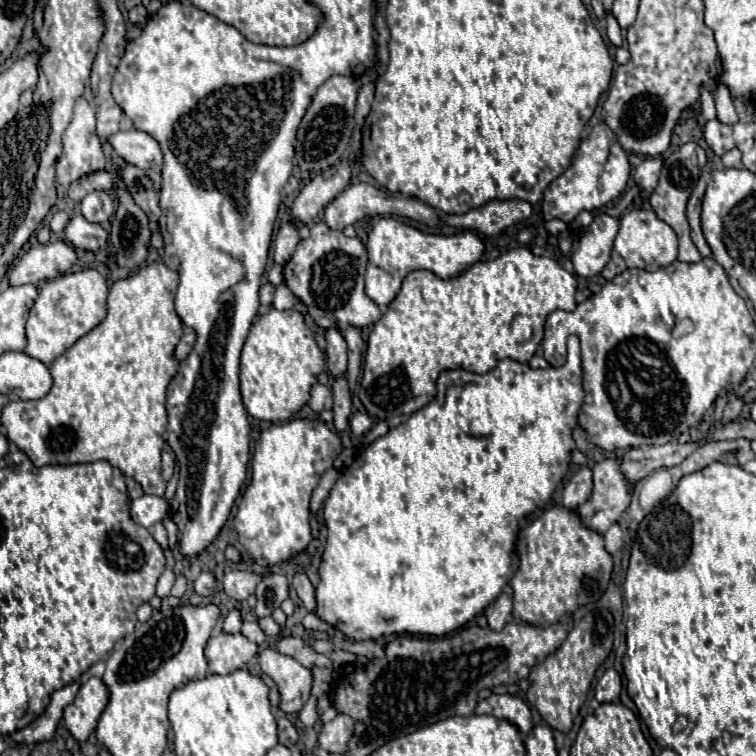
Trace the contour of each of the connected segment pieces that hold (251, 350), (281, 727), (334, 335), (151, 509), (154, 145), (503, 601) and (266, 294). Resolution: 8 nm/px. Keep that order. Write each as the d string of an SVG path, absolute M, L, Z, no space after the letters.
M270 308L264 312L250 328L250 334L242 348L242 362L240 362L240 392L246 410L266 422L284 422L292 418L302 406L310 400L310 388L316 384L316 376L324 370L324 354L318 350L312 330L304 324L304 316L294 310L276 310Z
M278 710L278 714L276 714L276 722L278 722L278 738L280 738L280 744L284 744L284 746L294 746L296 742L298 742L298 732L296 732L296 728L294 728L294 724L286 718L286 714L284 712L280 712Z
M330 328L330 330L324 330L324 336L326 336L326 342L328 342L328 348L326 348L326 358L328 358L328 370L336 376L342 376L346 372L346 366L348 366L348 358L346 358L346 342L344 342L344 336L338 328Z
M144 494L144 496L134 499L130 512L132 512L132 519L136 524L150 528L168 514L168 502L160 496Z
M128 130L128 132L118 132L110 138L112 148L120 158L124 158L128 164L134 164L138 168L152 168L160 170L162 168L162 150L158 142L148 136L146 132L140 130Z
M502 592L488 608L486 608L486 618L488 618L488 624L492 630L502 630L508 616L512 612L512 598Z
M270 282L262 284L262 288L260 288L260 302L262 302L262 306L264 306L264 308L270 308L270 306L272 306L274 290L276 290L276 286L274 286L274 284L270 284Z

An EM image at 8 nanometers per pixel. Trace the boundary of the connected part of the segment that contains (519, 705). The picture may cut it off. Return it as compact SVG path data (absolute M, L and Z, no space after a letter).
M492 694L490 698L480 700L474 712L476 714L492 714L496 718L506 718L508 722L518 726L518 730L522 734L528 734L532 730L530 708L518 696L510 696L510 694L498 696L498 694Z

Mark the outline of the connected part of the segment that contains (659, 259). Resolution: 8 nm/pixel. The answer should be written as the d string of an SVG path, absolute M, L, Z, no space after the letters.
M630 210L620 218L620 230L616 234L612 258L602 270L606 280L618 276L626 268L642 268L642 270L658 270L670 266L678 256L678 238L676 232L662 222L654 210Z

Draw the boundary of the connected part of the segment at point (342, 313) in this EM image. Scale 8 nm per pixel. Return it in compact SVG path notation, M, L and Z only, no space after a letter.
M318 222L312 226L310 236L298 242L292 258L284 266L284 282L308 306L314 324L320 328L338 326L344 330L350 324L366 328L382 316L380 308L364 292L366 262L366 248L358 238L348 238Z

